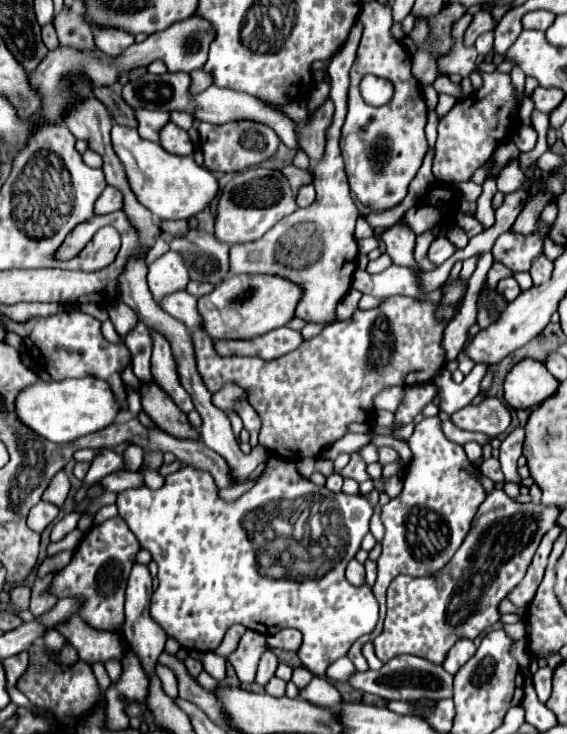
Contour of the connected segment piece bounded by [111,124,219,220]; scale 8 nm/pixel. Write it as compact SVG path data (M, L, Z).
M113 124L111 128L113 150L125 166L129 186L137 200L161 220L189 220L209 208L219 194L219 182L211 170L199 166L193 156L177 156L163 150L161 144L139 138L137 130Z

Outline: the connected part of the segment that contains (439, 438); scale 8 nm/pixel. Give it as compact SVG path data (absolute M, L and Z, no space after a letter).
M423 418L415 424L415 432L409 438L409 448L413 450L413 462L409 464L403 476L403 492L381 506L381 522L385 526L383 552L377 560L379 572L377 582L373 586L373 594L379 604L379 621L375 630L361 638L349 650L349 660L355 664L359 672L369 670L361 648L365 642L371 642L383 631L386 616L386 591L389 582L397 574L409 576L433 576L437 574L457 552L461 542L465 540L473 514L477 506L485 500L483 486L473 478L475 466L467 460L463 448L451 442L441 428L441 418Z

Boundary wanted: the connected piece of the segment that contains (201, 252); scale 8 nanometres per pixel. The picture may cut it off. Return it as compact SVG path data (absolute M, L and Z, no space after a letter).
M189 230L185 238L171 240L171 250L185 250L191 280L217 286L229 276L229 244L207 232Z

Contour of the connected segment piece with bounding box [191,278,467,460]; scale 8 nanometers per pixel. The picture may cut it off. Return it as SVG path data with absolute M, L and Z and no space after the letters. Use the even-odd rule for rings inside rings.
M457 278L457 280L447 280L441 284L441 300L439 302L433 302L433 300L419 300L419 298L409 298L409 296L389 296L389 298L383 298L379 302L377 308L371 308L371 310L355 310L355 314L349 318L349 320L343 320L343 322L333 322L331 326L325 326L321 330L319 336L303 342L297 350L281 356L281 358L275 358L275 360L261 360L261 358L241 358L241 356L219 356L217 350L215 350L215 340L209 338L209 334L205 334L205 330L193 330L191 332L191 338L193 338L193 348L195 348L195 360L197 360L197 372L201 374L203 378L203 384L207 386L207 390L213 394L217 390L221 390L225 384L233 382L237 386L241 386L245 392L247 392L247 398L249 398L249 404L255 408L255 412L259 414L261 418L261 432L259 432L259 444L263 448L267 448L271 454L277 454L281 458L289 458L289 460L303 460L303 458L319 458L319 454L323 452L321 448L325 446L331 446L335 440L343 438L349 430L349 424L353 422L359 422L359 424L367 424L371 422L371 414L375 412L375 396L389 388L389 386L413 386L413 384L425 384L425 382L433 382L433 378L437 376L437 372L445 366L445 350L443 350L443 332L447 328L447 324L451 320L447 318L437 318L437 310L441 306L453 306L453 308L459 308L463 296L467 292L467 280L463 278Z

